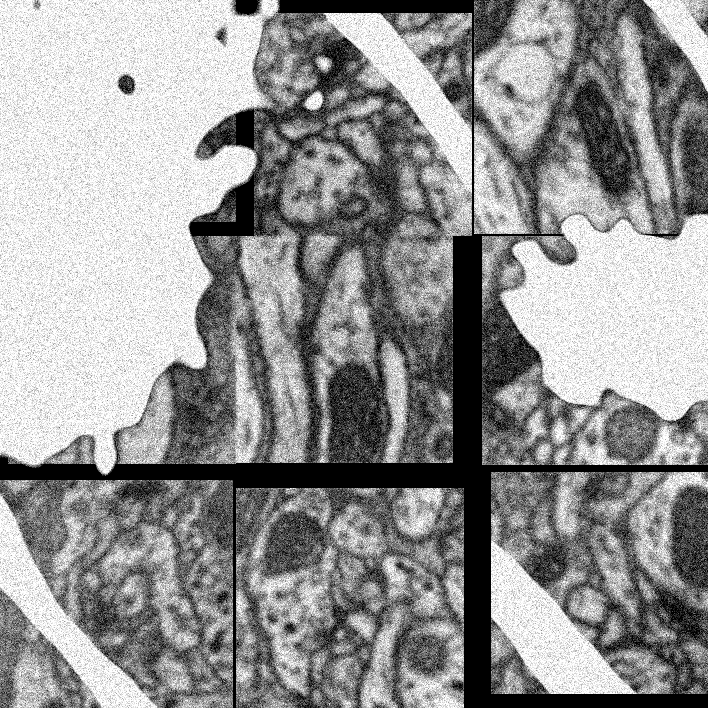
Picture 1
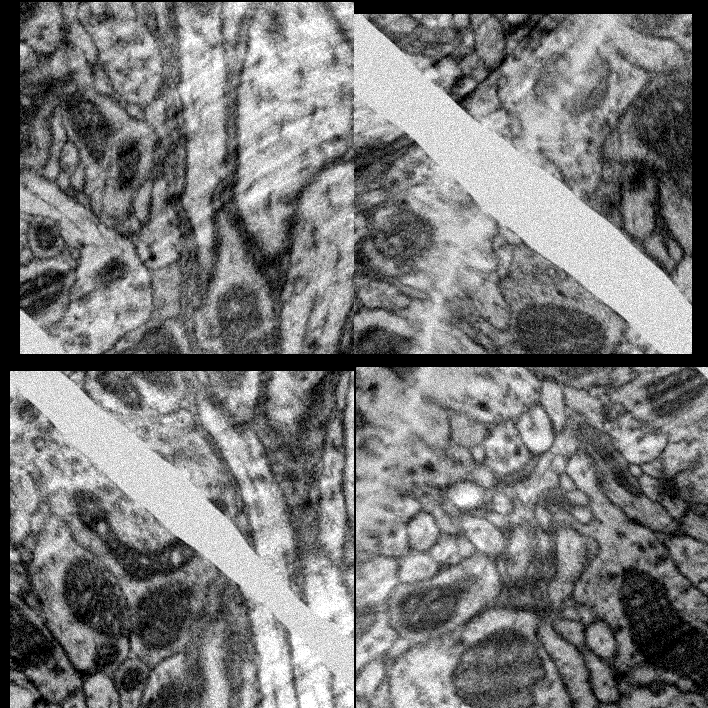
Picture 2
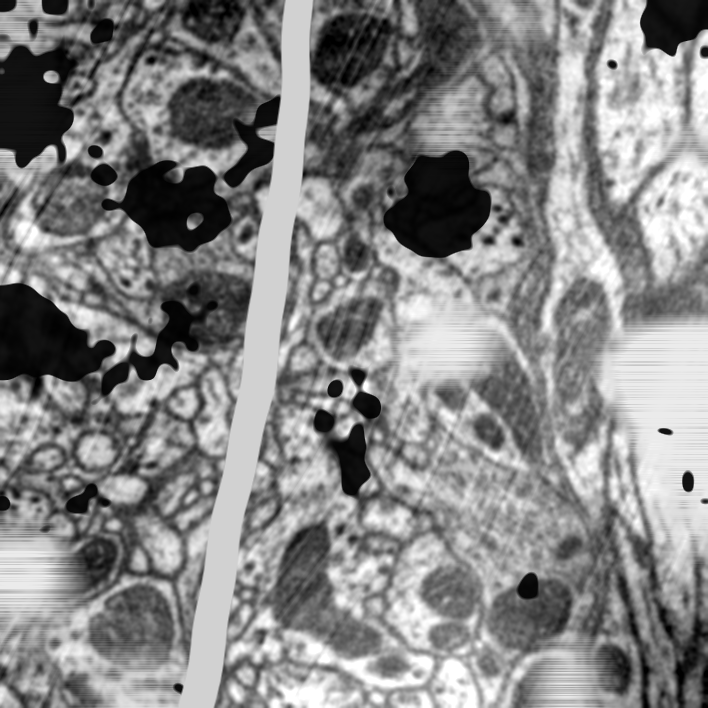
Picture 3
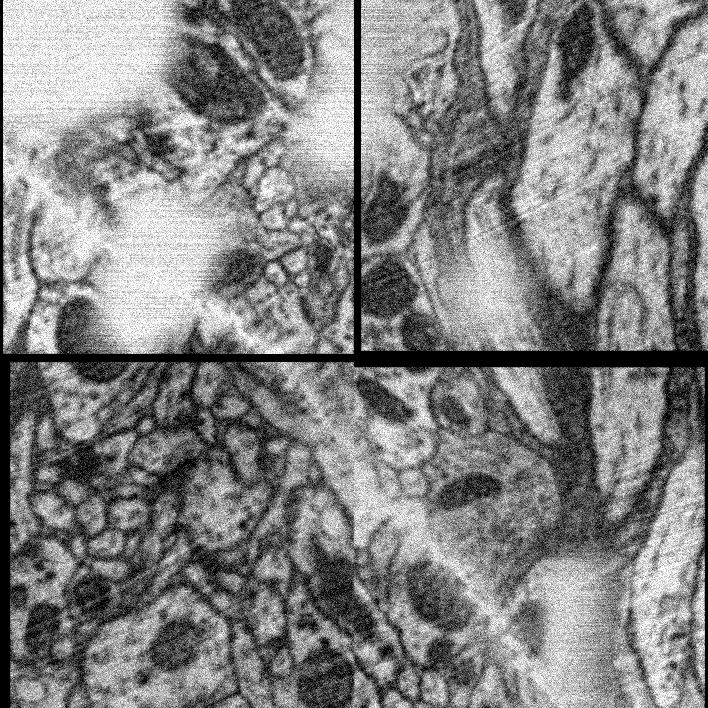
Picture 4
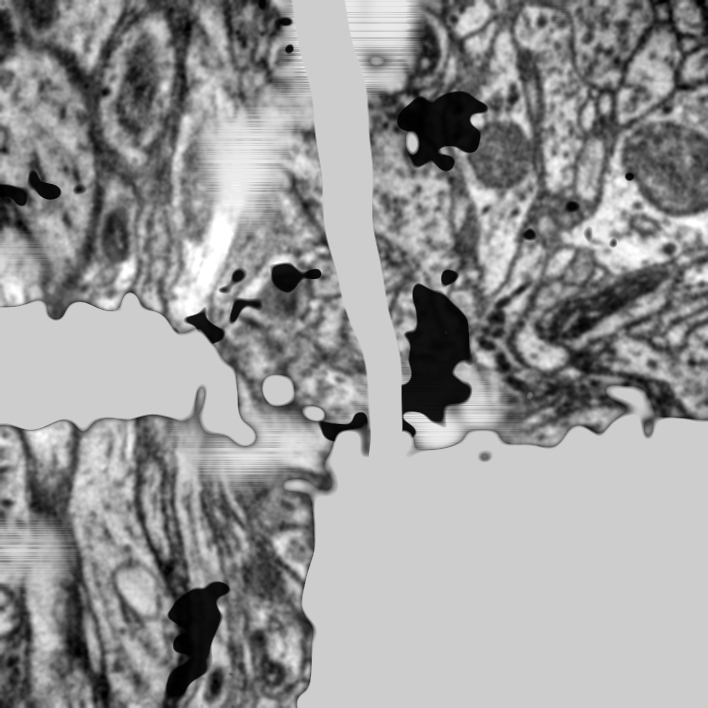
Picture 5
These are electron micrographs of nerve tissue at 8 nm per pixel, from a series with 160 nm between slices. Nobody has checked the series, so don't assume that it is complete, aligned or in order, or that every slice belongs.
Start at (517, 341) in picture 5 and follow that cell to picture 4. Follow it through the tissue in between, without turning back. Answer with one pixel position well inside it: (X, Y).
(212, 381)

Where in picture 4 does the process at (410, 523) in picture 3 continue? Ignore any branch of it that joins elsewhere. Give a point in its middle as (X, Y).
(362, 511)

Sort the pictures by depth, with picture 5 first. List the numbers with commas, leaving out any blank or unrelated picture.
5, 1, 4, 2, 3

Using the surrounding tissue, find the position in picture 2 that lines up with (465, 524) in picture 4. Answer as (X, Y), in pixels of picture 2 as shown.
(111, 533)

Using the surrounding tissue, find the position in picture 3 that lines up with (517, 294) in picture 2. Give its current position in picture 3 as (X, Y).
(164, 266)

